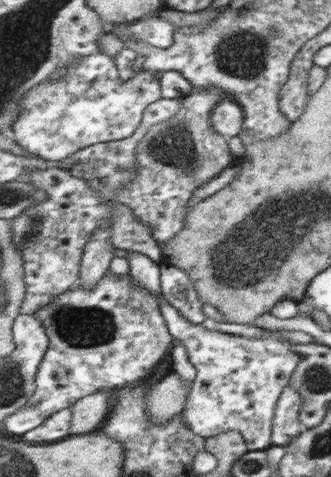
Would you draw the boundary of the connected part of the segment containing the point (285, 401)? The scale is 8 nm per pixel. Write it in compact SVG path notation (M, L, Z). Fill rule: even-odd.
M291 384L286 387L285 393L277 406L277 417L273 428L273 444L287 446L297 436L310 430L301 421L304 397Z

